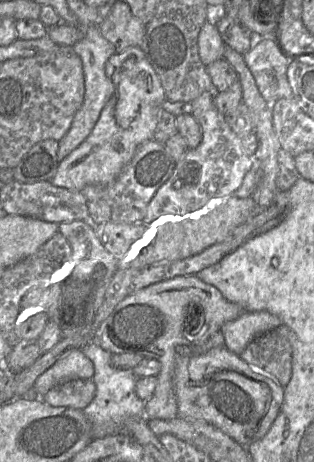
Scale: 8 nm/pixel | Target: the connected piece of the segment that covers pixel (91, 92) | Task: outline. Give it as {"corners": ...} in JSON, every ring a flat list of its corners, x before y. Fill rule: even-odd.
{"corners":[[80,26,83,29,83,38,77,42,73,49,81,58,85,78,84,101,76,113,71,128,65,137,59,141,59,163,77,149,92,133,97,124,103,108,114,94,114,86,106,74,106,64,110,57,116,54,115,46,106,40,100,32,99,26]]}

